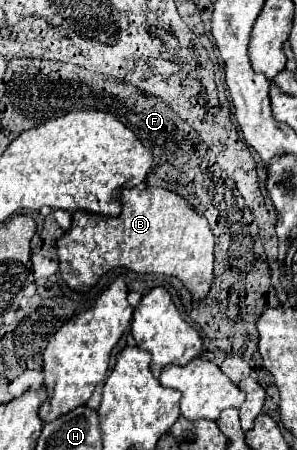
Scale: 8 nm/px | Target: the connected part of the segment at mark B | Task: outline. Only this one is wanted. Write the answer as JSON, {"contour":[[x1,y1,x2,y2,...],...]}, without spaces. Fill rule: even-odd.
{"contour":[[123,188,121,190,121,214,117,218,89,214,89,212,73,212,71,228,57,240,57,254,61,264,61,276,73,290,89,290,97,280,111,268,127,268,133,272,151,272,151,274,167,274,177,276,185,288,193,294,193,298,203,298,209,292,213,280,213,232,205,220,205,216,197,214,179,194,167,188]]}

